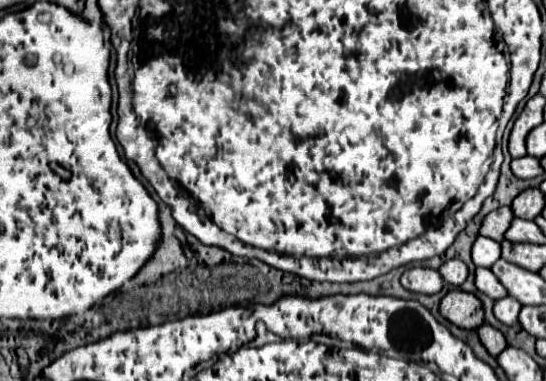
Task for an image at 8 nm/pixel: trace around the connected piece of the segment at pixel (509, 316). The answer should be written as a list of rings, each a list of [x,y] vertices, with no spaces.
[[[505,297],[505,299],[499,299],[495,301],[495,317],[505,323],[505,325],[515,325],[517,319],[519,319],[519,309],[521,309],[521,303],[513,297]]]

